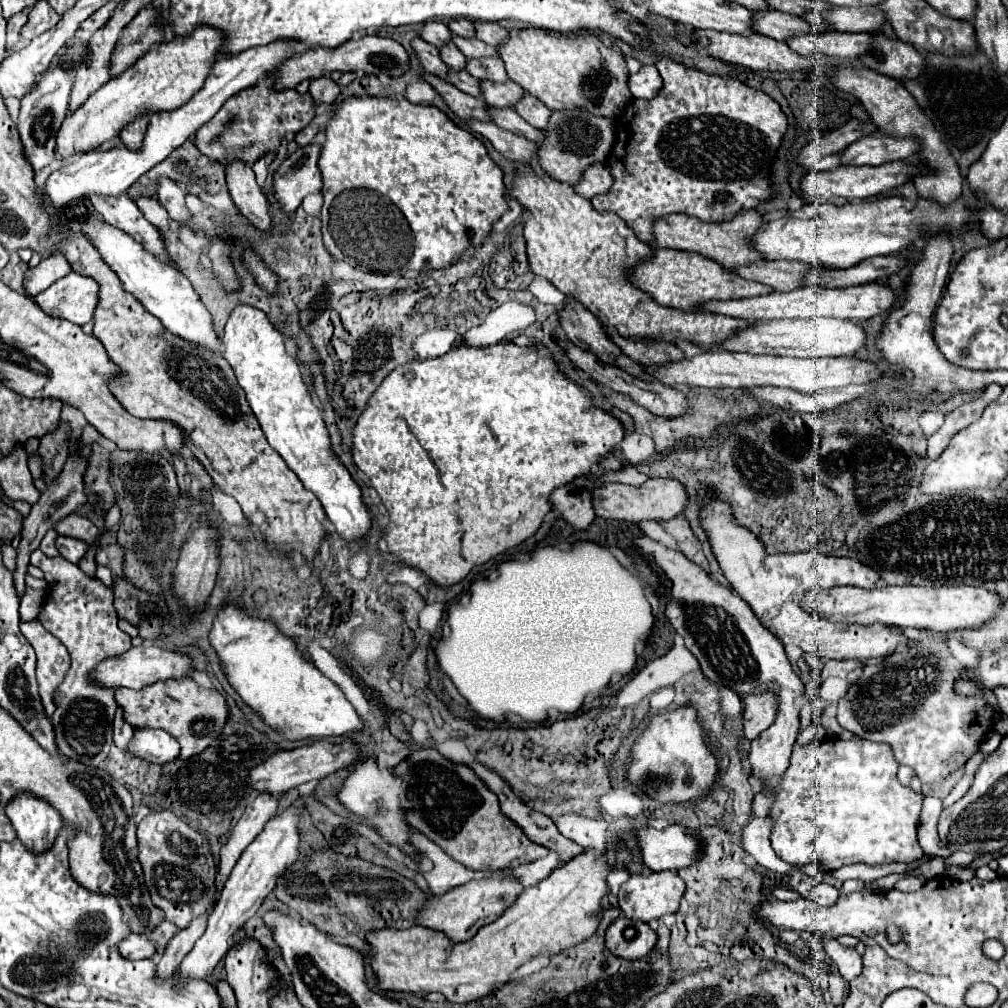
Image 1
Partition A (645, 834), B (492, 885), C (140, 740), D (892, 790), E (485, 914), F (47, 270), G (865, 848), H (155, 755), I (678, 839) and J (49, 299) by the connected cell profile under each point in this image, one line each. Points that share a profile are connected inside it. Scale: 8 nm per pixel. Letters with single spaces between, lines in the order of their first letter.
A I
B E
C H
D G
F
J

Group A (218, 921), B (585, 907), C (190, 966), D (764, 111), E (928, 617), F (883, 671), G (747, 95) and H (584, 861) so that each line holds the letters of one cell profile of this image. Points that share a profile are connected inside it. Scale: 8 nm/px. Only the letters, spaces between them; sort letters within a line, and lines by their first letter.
A C
B H
D G
E
F

